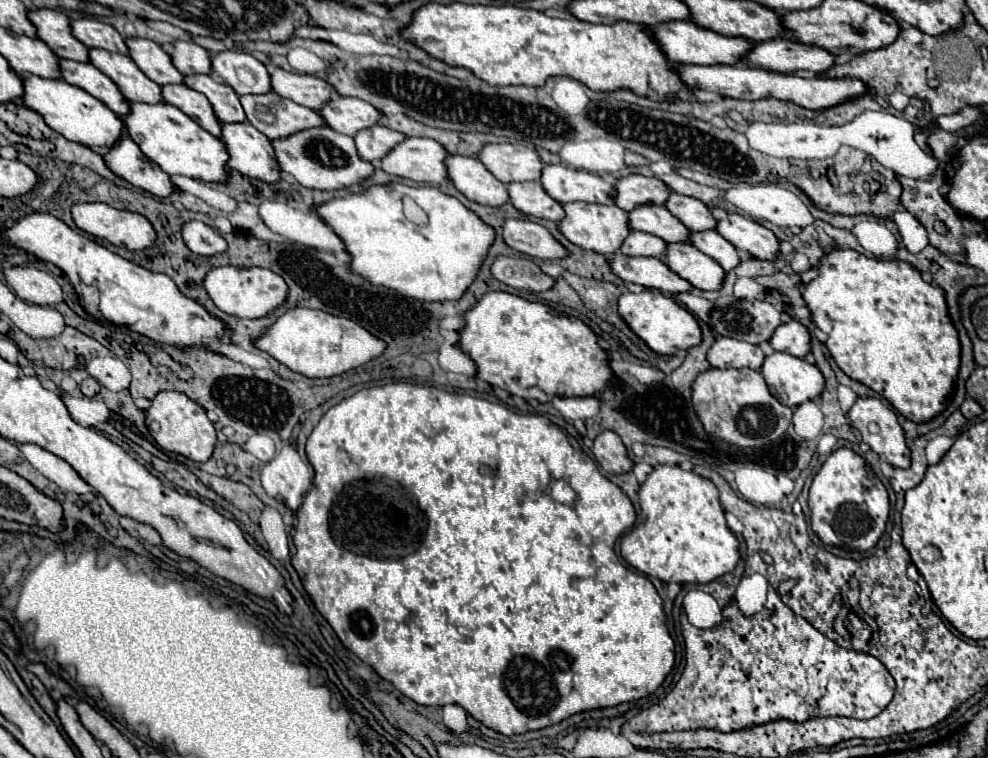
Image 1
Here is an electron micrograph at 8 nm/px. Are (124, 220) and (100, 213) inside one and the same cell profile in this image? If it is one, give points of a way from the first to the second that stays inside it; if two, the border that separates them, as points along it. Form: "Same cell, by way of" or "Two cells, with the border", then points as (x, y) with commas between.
Same cell, by way of (112, 216)

